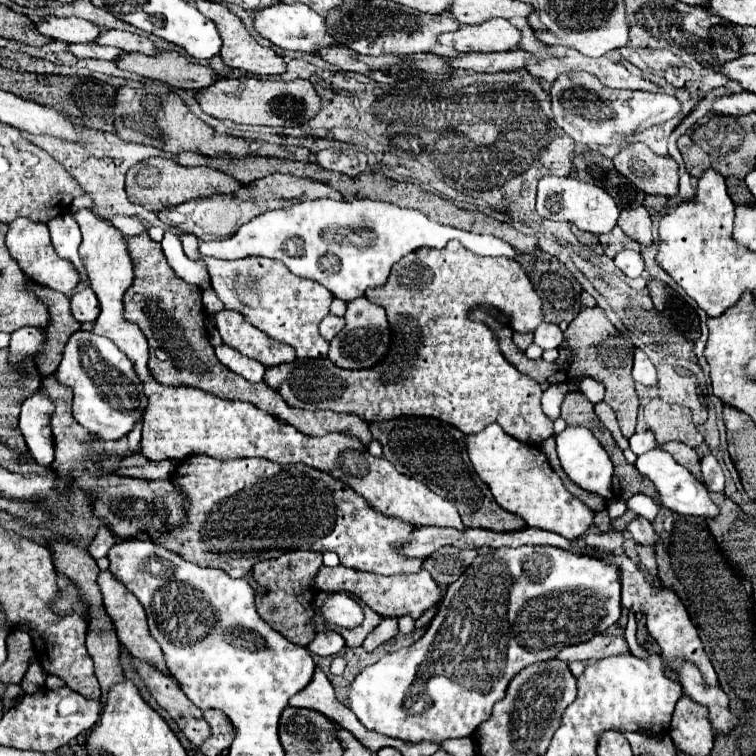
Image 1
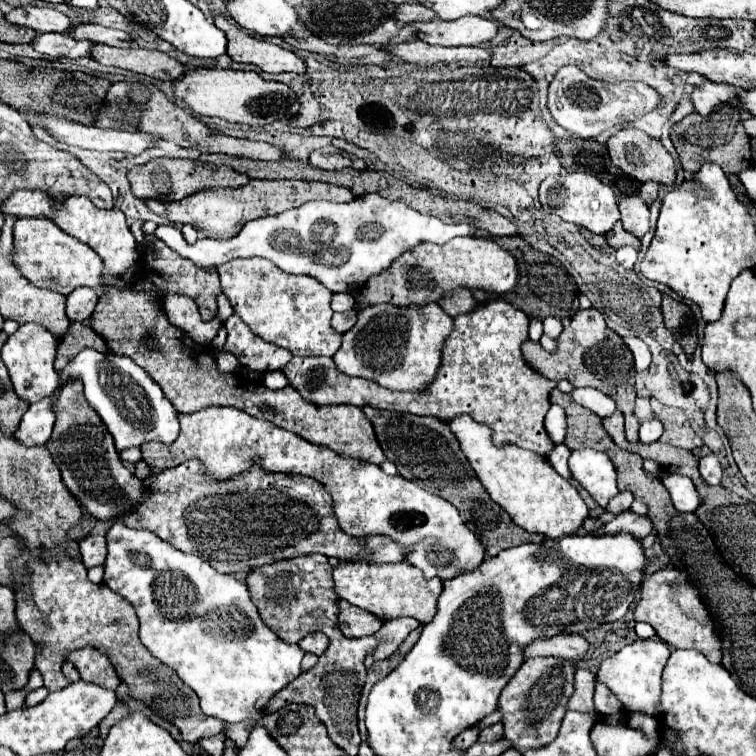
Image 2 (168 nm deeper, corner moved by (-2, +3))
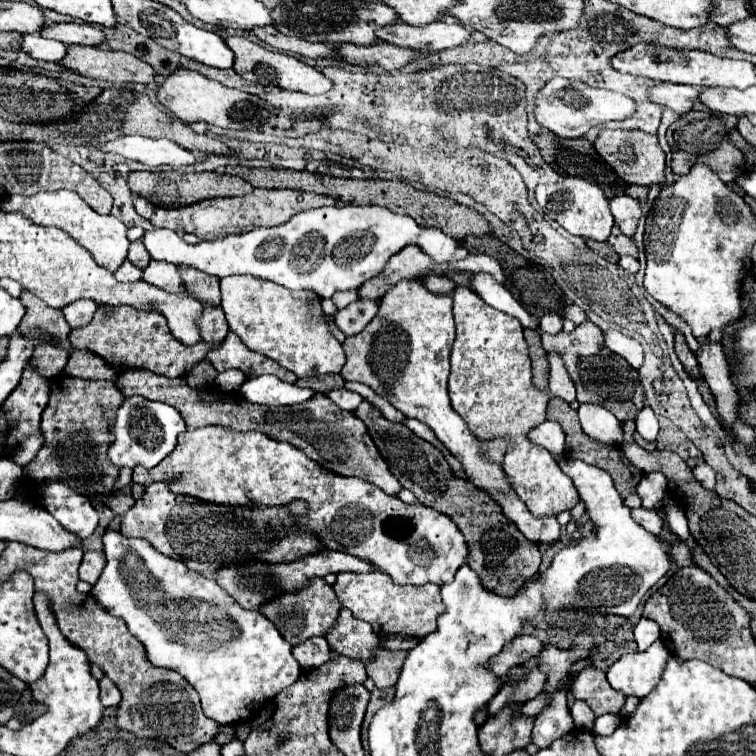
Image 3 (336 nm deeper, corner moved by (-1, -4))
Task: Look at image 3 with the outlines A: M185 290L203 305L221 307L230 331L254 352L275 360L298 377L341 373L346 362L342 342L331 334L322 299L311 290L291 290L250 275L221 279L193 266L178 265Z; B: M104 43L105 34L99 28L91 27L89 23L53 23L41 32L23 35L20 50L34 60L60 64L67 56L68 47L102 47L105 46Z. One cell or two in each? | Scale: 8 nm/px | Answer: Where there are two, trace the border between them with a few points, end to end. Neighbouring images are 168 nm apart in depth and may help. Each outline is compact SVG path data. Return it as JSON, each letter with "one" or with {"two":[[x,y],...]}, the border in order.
{"A":{"two":[[220,279],[220,293],[220,306]]},"B":{"two":[[38,33],[45,37],[62,41],[68,46]]}}

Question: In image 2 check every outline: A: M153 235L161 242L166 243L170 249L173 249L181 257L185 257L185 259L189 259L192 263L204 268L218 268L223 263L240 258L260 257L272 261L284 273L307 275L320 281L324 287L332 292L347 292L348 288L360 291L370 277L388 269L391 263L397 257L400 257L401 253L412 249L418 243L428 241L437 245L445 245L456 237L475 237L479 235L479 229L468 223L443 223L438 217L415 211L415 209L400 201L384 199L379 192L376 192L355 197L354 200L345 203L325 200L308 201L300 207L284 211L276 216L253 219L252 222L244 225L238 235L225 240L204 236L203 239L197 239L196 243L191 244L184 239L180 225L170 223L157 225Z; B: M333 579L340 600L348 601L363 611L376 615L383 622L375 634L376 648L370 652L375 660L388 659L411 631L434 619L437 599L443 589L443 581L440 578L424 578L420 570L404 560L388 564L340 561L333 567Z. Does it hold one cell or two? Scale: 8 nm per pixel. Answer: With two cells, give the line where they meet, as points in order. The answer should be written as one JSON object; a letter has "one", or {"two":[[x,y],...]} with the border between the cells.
{"A":"one","B":{"two":[[382,621],[398,616],[412,616],[420,623]]}}

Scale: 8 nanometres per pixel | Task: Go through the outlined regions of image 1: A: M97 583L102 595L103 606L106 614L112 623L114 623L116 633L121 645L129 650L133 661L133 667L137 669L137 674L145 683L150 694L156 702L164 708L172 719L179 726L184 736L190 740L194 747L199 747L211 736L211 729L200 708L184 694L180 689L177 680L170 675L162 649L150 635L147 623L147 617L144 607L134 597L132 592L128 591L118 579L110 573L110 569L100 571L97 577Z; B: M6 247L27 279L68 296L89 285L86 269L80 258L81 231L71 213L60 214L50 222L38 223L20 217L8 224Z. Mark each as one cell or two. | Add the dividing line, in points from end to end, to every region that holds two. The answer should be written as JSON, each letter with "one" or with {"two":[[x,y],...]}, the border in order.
{"A":{"two":[[133,660],[138,658],[153,665],[162,673],[169,675]]},"B":{"two":[[47,223],[50,241],[57,255],[68,261],[78,274],[77,284],[71,293]]}}

